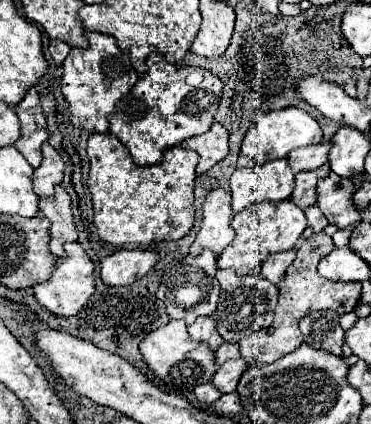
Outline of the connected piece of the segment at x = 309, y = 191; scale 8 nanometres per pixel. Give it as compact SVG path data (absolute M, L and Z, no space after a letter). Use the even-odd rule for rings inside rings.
M325 163L325 165L321 165L315 171L297 173L295 175L295 189L293 189L293 193L291 193L289 199L295 205L299 205L301 209L307 209L307 207L315 205L315 201L317 201L317 197L315 197L315 185L317 185L317 181L321 177L327 177L329 171L331 171L331 167L329 167L329 163Z

